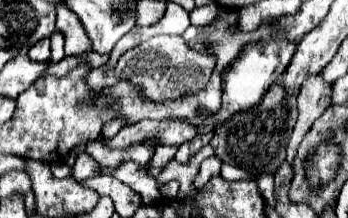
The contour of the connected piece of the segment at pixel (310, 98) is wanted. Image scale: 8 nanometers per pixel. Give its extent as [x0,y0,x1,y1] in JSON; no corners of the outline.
[287,74,331,162]

